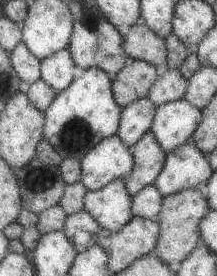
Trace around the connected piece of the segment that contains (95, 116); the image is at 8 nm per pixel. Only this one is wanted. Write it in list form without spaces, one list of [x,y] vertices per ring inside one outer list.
[[[87,68],[68,87],[57,92],[52,103],[44,109],[41,137],[61,158],[80,161],[99,141],[115,134],[120,112],[121,108],[112,97],[111,79],[101,69]]]

